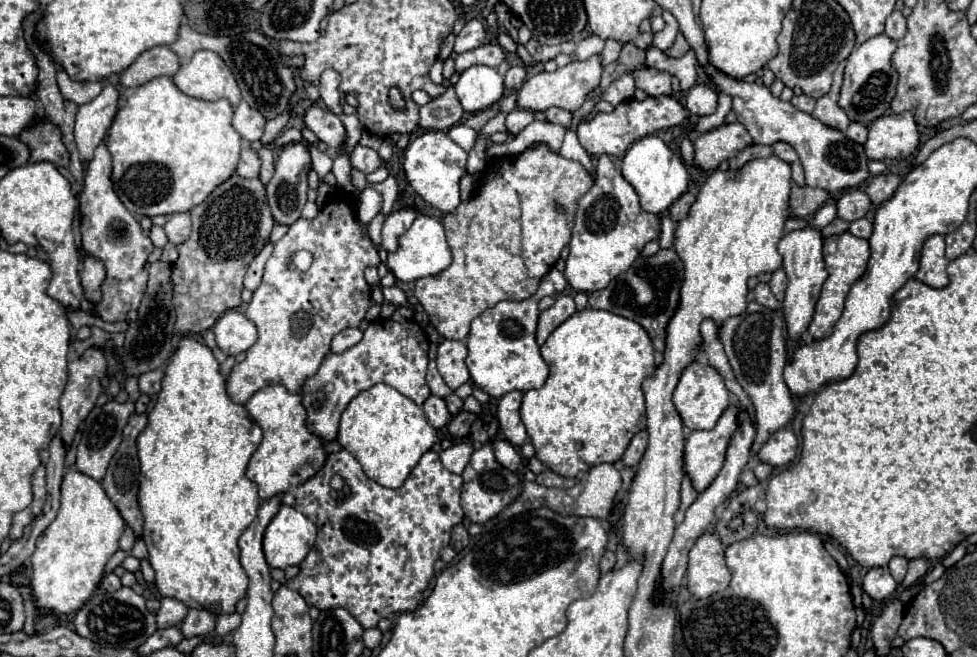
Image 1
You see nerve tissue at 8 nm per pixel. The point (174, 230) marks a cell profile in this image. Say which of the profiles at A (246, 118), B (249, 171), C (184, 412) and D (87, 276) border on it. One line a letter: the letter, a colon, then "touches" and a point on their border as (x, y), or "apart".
A: apart
B: apart
C: apart
D: apart

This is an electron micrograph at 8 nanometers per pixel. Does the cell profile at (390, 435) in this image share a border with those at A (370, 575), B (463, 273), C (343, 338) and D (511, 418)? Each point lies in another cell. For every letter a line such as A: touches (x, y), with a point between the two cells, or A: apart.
A: touches (377, 481)
B: apart
C: apart
D: apart

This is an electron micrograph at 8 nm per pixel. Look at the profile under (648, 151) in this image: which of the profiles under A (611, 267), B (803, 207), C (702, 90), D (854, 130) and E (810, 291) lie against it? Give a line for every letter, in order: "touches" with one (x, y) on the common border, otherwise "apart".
A: touches (637, 194)
B: apart
C: apart
D: apart
E: apart

